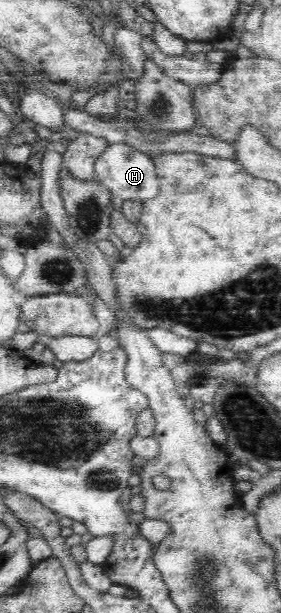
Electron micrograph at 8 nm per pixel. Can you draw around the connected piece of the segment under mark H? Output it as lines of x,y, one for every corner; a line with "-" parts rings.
125,142
108,145
97,158
94,171
102,185
123,200
147,201
159,194
160,182
154,159

